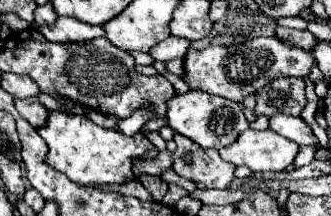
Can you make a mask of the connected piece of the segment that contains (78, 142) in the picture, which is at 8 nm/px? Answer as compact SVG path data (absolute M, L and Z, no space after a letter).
M58 111L50 113L48 123L40 127L38 133L50 147L46 163L68 175L78 185L122 185L132 181L136 179L132 173L132 159L148 153L154 147L142 133L126 137L116 129L94 125L84 115L64 115Z

